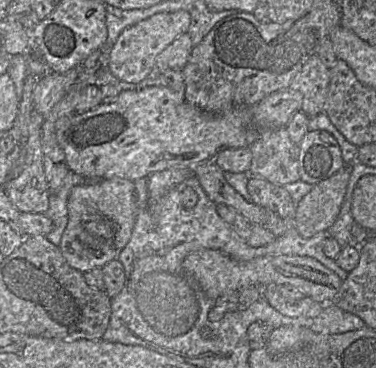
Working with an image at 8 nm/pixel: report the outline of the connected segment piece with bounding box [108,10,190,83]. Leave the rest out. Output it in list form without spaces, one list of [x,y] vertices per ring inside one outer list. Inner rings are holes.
[[[178,10],[154,14],[125,28],[110,48],[108,65],[111,73],[120,81],[141,82],[151,73],[157,55],[177,36],[187,32],[189,24],[189,13]]]

